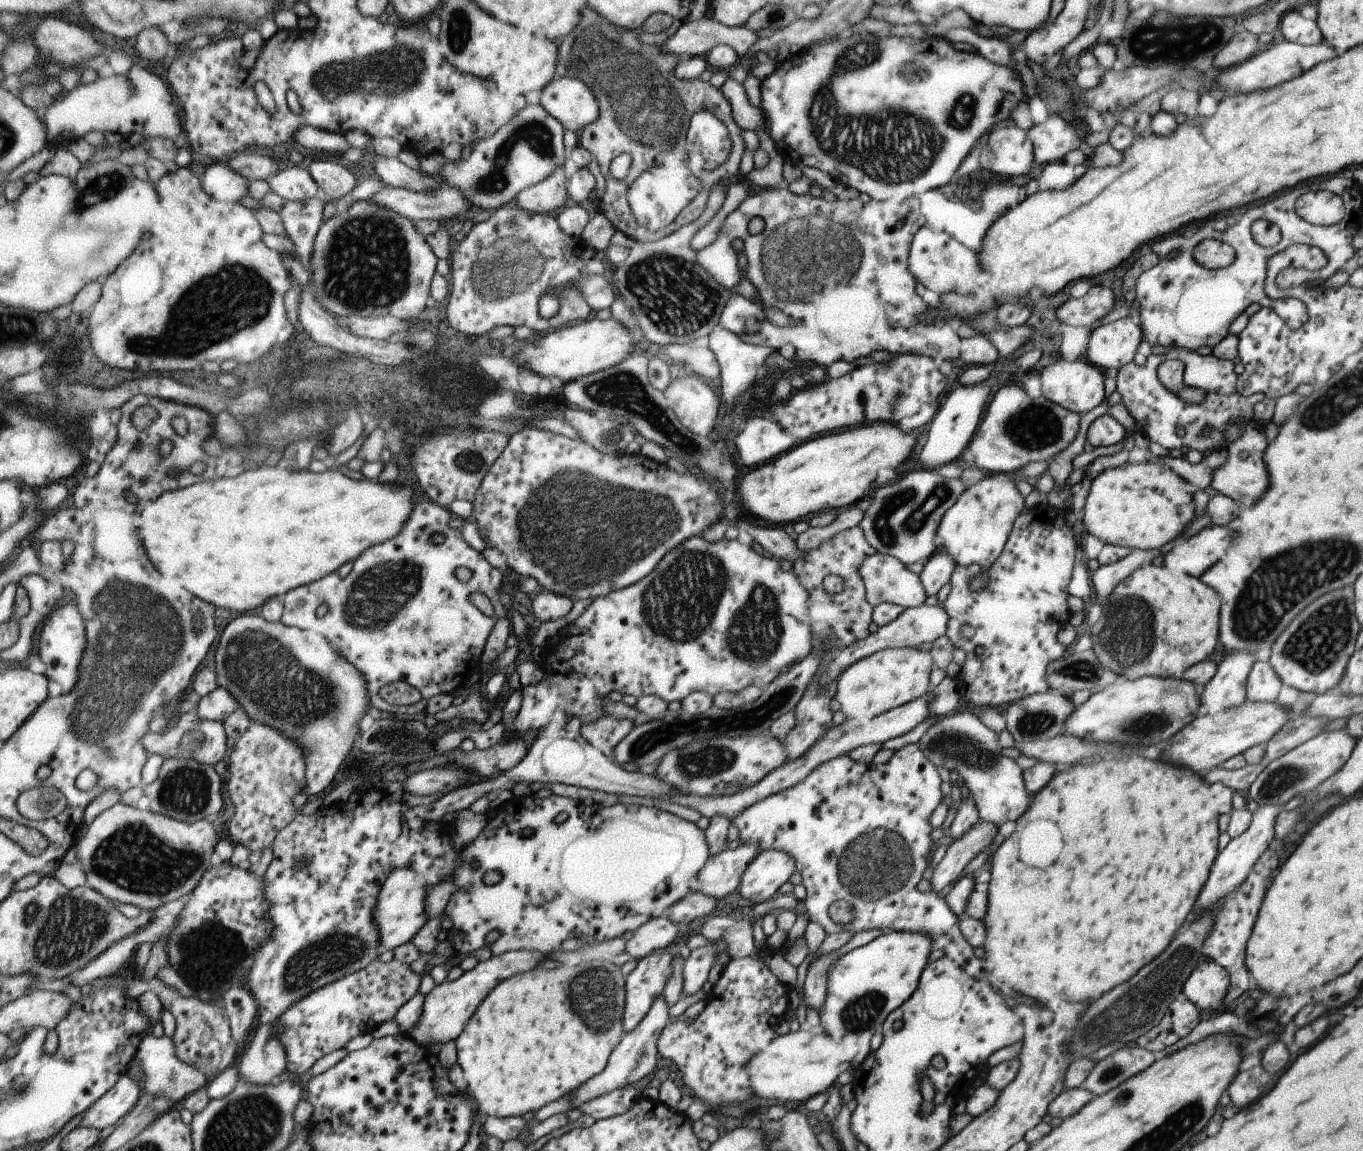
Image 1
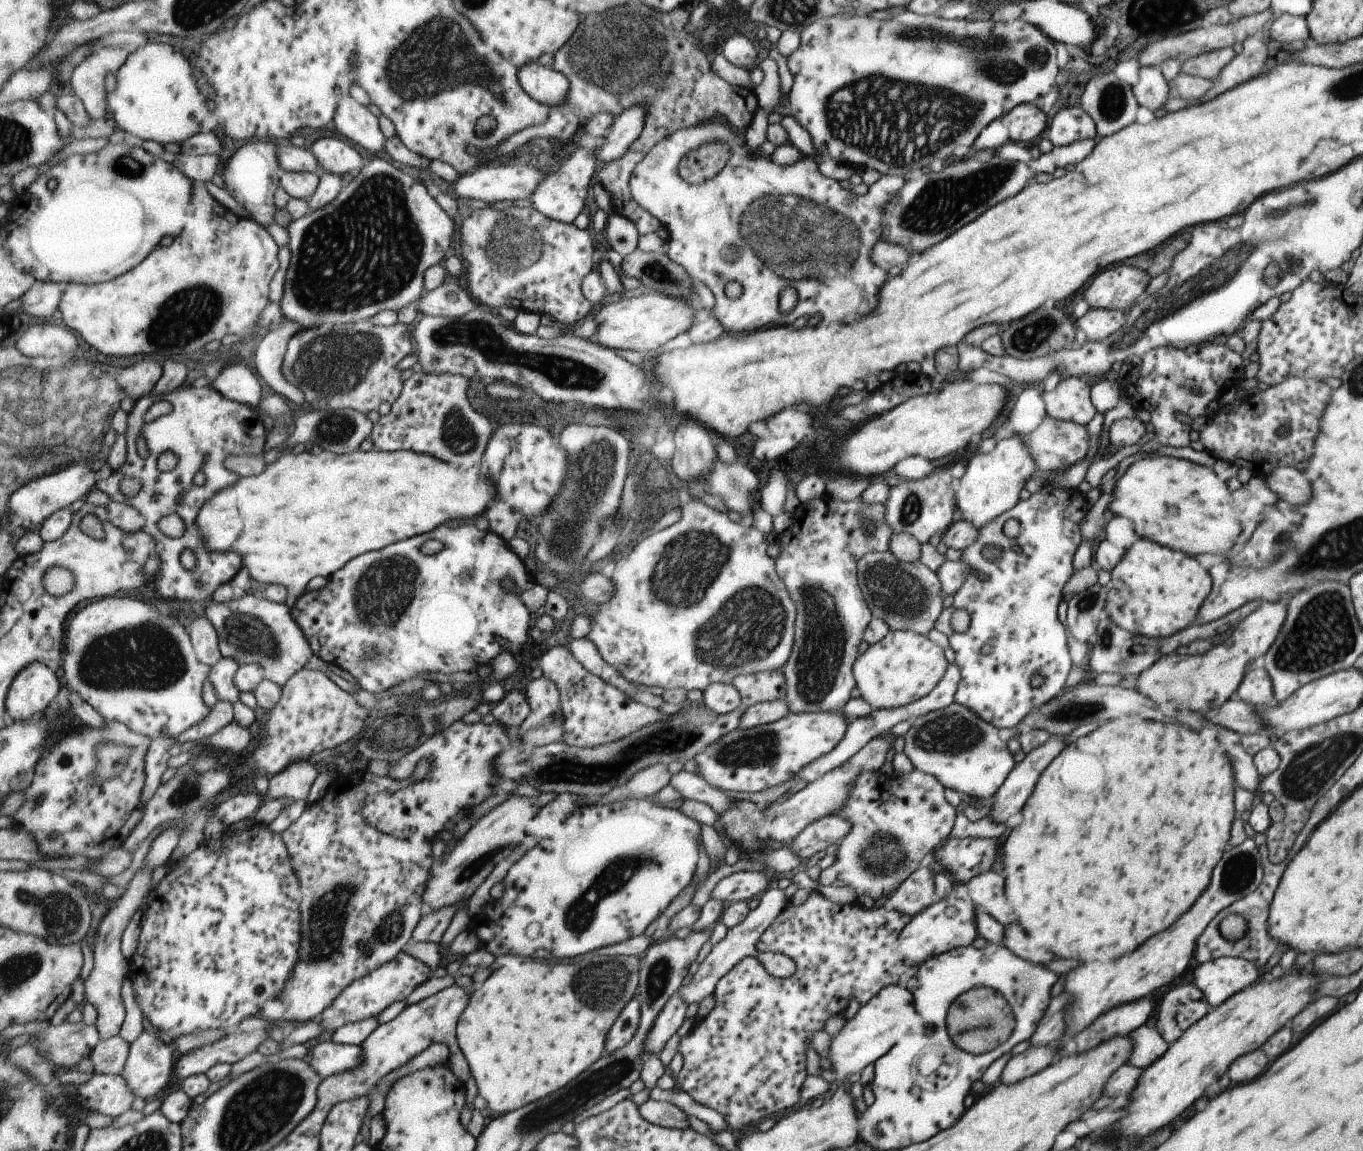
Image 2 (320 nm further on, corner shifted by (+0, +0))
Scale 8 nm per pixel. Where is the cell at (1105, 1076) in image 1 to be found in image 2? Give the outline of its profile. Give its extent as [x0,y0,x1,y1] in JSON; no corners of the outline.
[1127,1026,1169,1069]

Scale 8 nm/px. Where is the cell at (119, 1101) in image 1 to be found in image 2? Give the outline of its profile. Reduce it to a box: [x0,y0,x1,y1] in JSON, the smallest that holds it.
[123,1032,177,1098]

